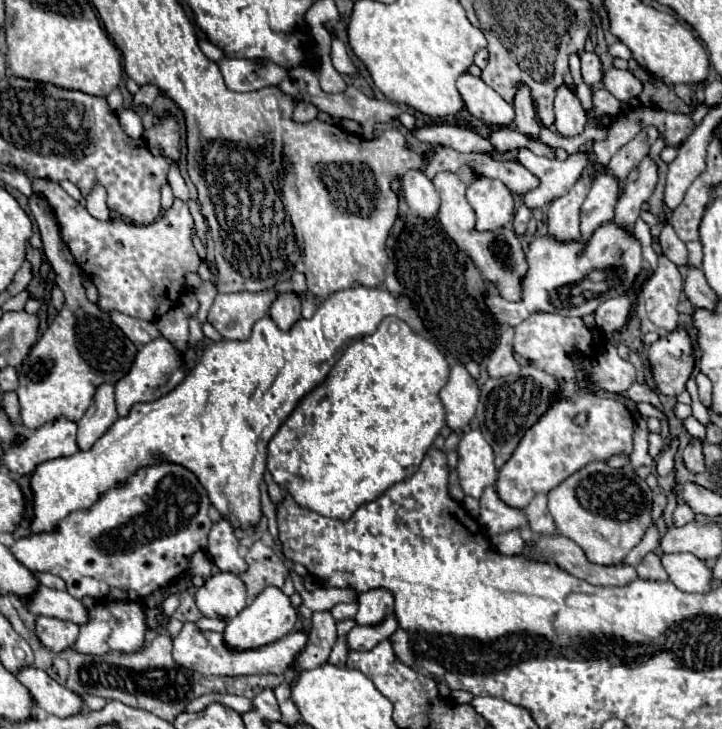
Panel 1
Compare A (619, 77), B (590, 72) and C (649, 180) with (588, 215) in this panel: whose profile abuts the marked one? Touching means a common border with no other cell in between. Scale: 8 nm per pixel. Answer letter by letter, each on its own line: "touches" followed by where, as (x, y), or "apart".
A: apart
B: apart
C: touches (614, 209)

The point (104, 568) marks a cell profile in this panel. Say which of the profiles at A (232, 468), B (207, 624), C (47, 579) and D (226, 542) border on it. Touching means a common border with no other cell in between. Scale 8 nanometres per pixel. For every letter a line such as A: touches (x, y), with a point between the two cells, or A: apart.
A: touches (125, 483)
B: apart
C: touches (53, 574)
D: touches (207, 535)

